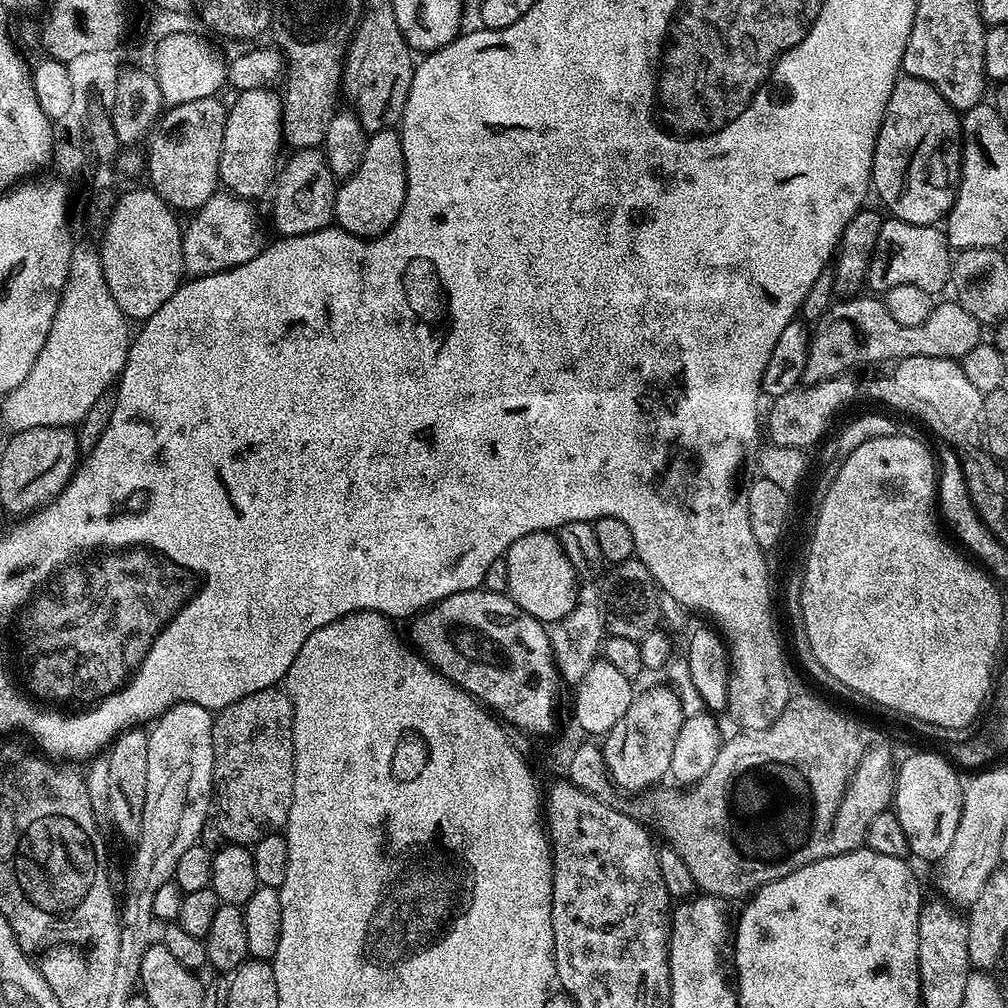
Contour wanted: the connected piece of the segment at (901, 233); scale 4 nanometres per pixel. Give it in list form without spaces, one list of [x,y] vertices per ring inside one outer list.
[[[888,218],[880,232],[878,228],[875,233],[866,284],[876,294],[883,294],[894,286],[918,286],[918,290],[937,294],[949,287],[953,259],[947,235],[939,227],[930,224],[918,226]]]

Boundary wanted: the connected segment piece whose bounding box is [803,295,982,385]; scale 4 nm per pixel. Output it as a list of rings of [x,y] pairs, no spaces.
[[[871,295],[863,296],[833,303],[815,325],[808,341],[803,379],[805,385],[843,376],[851,371],[850,368],[858,368],[862,364],[888,359],[894,362],[906,358],[946,358],[959,361],[982,342],[982,321],[974,318],[974,314],[957,304],[955,299],[948,298],[945,304],[937,303],[930,310],[926,322],[903,328],[894,322],[894,318],[890,318],[879,299]]]

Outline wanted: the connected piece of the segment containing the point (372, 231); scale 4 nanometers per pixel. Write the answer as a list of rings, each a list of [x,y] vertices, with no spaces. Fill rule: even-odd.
[[[387,127],[371,133],[358,170],[336,189],[335,223],[355,236],[375,238],[382,235],[398,218],[406,198],[407,185],[406,162],[399,131]]]

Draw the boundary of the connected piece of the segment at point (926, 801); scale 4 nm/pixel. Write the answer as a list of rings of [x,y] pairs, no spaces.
[[[927,751],[916,752],[904,761],[899,761],[894,811],[898,822],[902,822],[902,828],[906,830],[911,855],[916,855],[920,860],[939,862],[946,850],[950,850],[950,842],[954,842],[958,818],[962,818],[965,785],[962,780],[960,784],[961,773],[954,767],[951,759],[945,758],[939,751]]]

